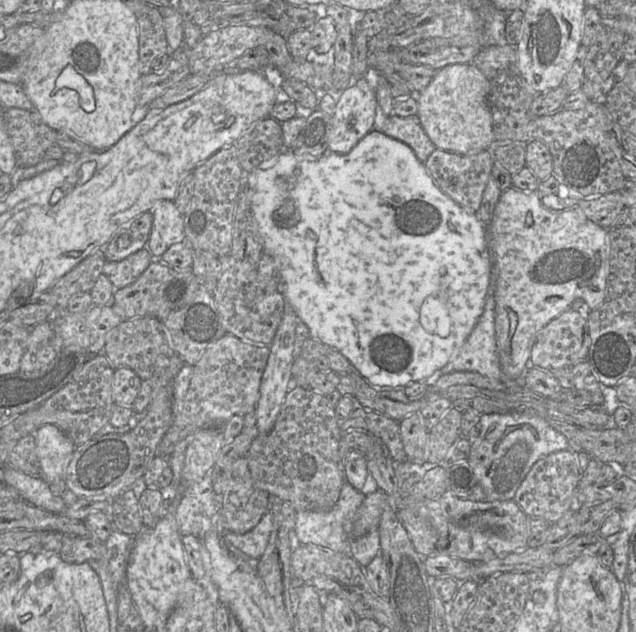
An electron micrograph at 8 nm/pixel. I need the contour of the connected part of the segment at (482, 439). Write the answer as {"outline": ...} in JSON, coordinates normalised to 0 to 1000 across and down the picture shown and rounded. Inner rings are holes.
{"outline":[[[821,650],[756,655],[753,671],[755,685],[741,701],[736,729],[766,793],[807,791],[818,766],[847,726],[896,709],[887,688],[841,655]]]}

